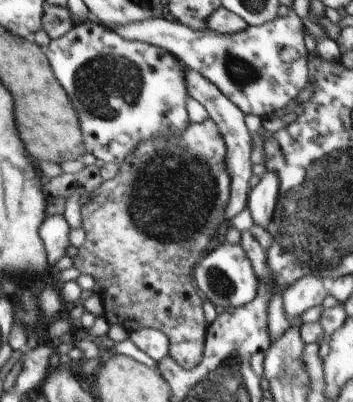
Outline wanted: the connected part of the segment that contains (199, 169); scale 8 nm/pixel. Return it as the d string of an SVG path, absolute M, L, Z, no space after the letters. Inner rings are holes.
M211 118L202 121L201 123L190 122L188 127L184 129L184 133L180 135L160 135L150 141L140 143L136 149L136 165L132 163L122 164L116 177L110 180L104 180L102 185L90 194L90 201L87 204L80 205L80 212L82 217L82 229L86 233L86 239L79 248L79 255L72 257L73 268L78 269L80 274L90 275L97 281L96 284L100 286L98 293L102 299L103 317L106 318L110 326L120 324L128 331L128 334L133 330L151 328L161 330L167 335L170 341L170 349L168 355L176 361L176 365L180 365L182 369L192 369L197 367L203 359L203 348L206 336L206 329L210 321L204 314L203 301L204 298L198 292L195 283L193 282L193 270L199 261L206 254L206 247L212 241L214 233L218 233L218 227L222 225L225 220L225 210L227 207L228 190L230 189L230 175L226 167L226 147L216 123Z

